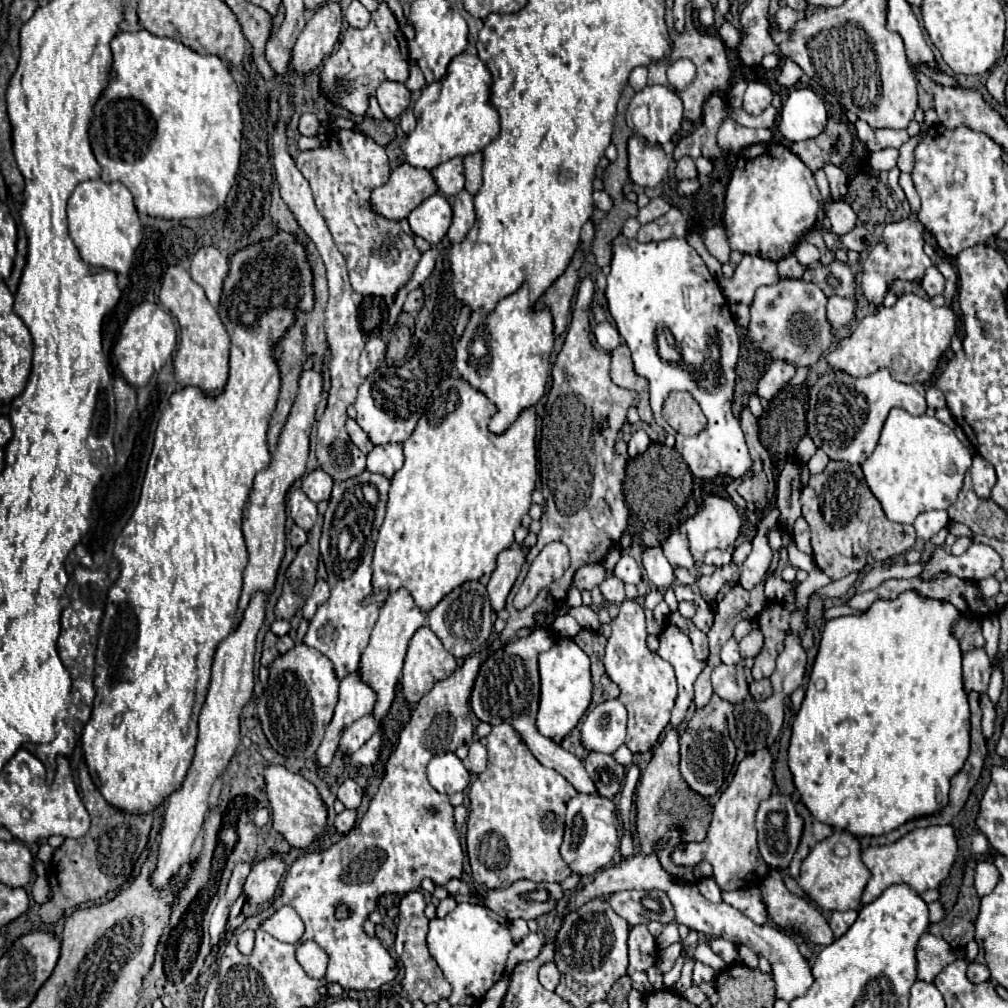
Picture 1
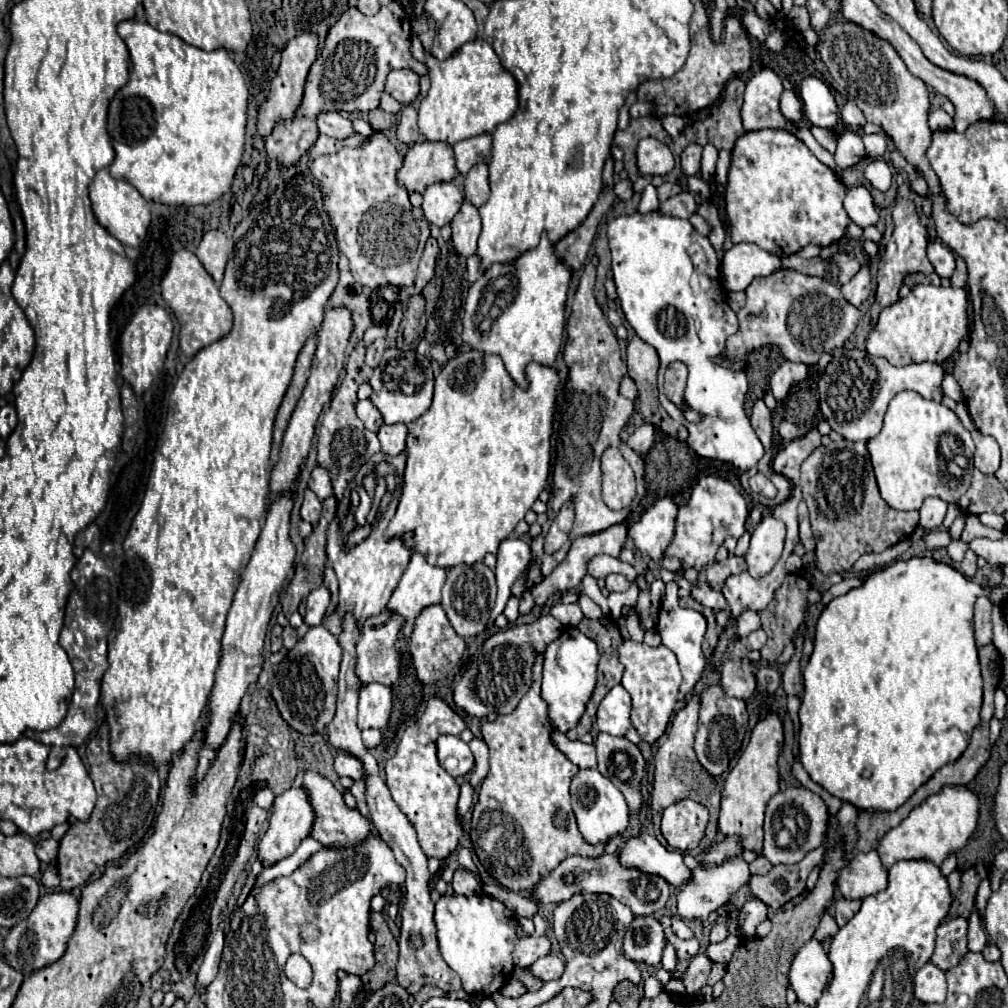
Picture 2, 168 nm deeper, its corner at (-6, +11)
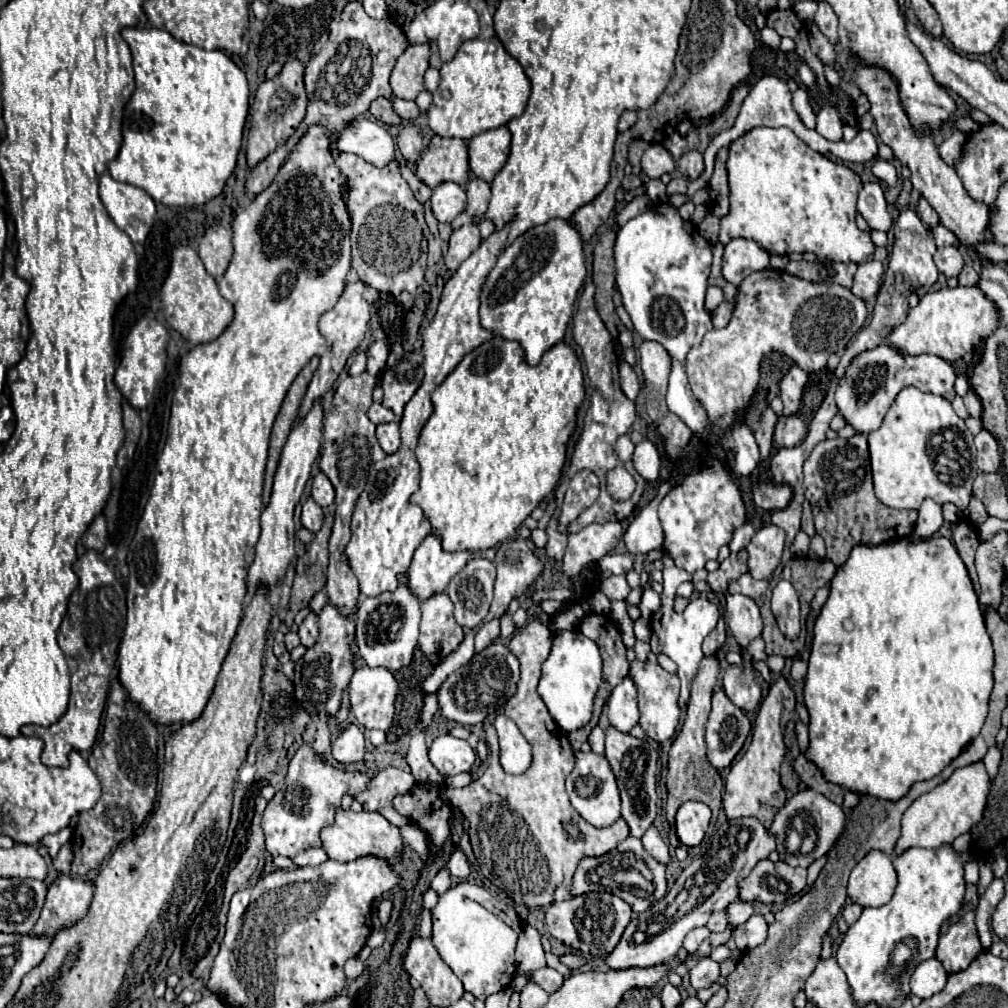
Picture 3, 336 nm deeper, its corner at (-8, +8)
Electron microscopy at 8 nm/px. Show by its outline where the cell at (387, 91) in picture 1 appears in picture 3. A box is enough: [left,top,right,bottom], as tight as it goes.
[390,44,430,100]

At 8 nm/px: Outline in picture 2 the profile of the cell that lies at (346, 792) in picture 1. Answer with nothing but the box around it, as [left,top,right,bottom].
[334,753,364,781]

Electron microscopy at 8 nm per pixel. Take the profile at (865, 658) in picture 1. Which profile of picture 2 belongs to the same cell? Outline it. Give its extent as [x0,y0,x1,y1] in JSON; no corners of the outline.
[798,557,984,811]

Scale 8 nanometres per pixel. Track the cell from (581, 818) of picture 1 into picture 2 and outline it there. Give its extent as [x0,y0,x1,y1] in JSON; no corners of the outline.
[570,769,630,843]

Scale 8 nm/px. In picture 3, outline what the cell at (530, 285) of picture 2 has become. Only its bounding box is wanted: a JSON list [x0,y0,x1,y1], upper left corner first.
[480,218,586,366]

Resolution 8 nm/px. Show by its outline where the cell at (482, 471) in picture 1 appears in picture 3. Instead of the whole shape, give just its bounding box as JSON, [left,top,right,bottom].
[410,336,584,552]

